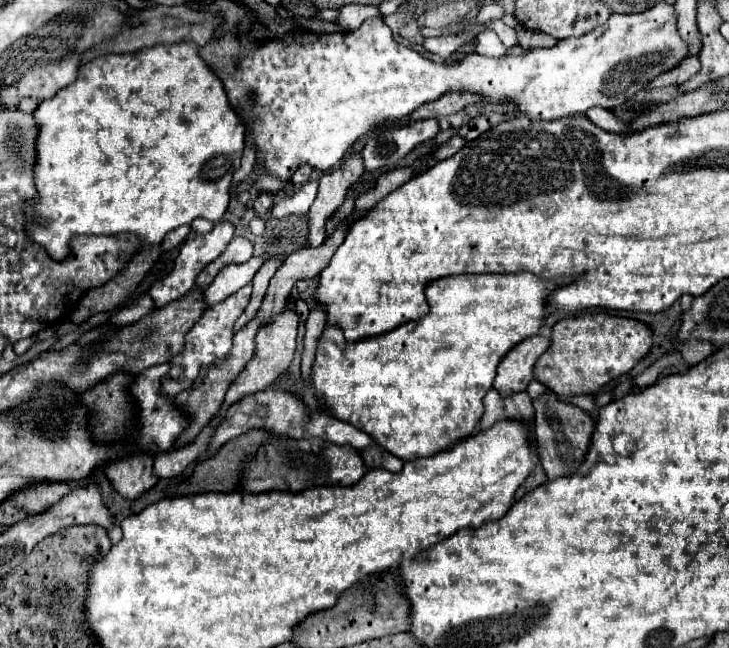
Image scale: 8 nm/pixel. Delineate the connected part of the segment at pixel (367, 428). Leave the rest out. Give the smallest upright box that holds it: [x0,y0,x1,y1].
[313,273,569,461]

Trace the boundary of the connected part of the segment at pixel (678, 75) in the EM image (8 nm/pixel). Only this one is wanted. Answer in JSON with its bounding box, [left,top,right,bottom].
[653,57,699,87]

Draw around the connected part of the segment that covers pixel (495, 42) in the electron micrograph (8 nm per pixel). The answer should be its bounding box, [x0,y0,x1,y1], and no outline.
[475,33,507,57]

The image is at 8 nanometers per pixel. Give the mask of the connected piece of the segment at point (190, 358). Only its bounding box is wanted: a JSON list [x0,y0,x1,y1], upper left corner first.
[163,283,251,395]

